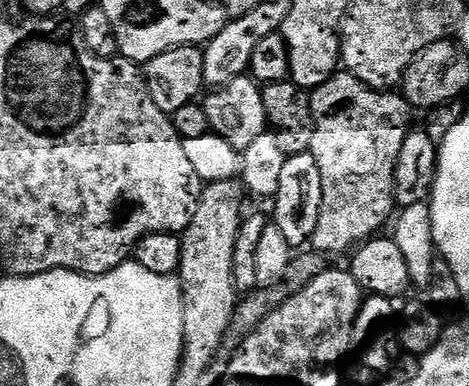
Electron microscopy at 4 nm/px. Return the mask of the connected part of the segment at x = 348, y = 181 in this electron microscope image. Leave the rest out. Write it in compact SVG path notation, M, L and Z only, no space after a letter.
M337 73L321 87L311 92L312 100L312 149L311 155L322 177L322 209L318 225L310 243L317 251L335 257L343 251L351 252L368 242L384 227L384 222L393 218L396 202L396 162L398 153L410 130L408 111L410 104L403 94L391 90L376 91L367 87L358 77Z

